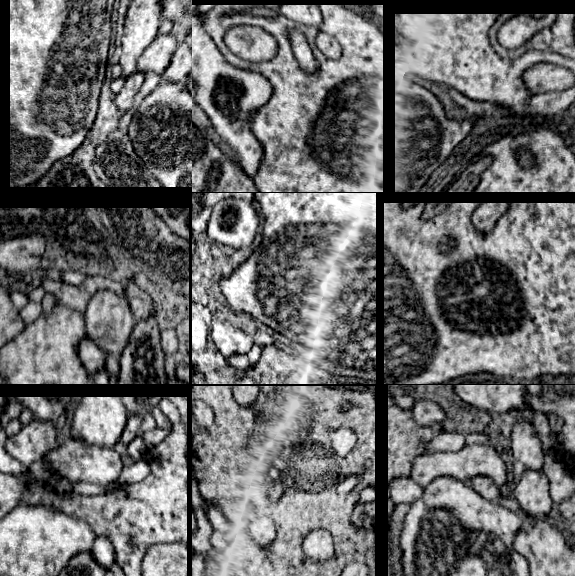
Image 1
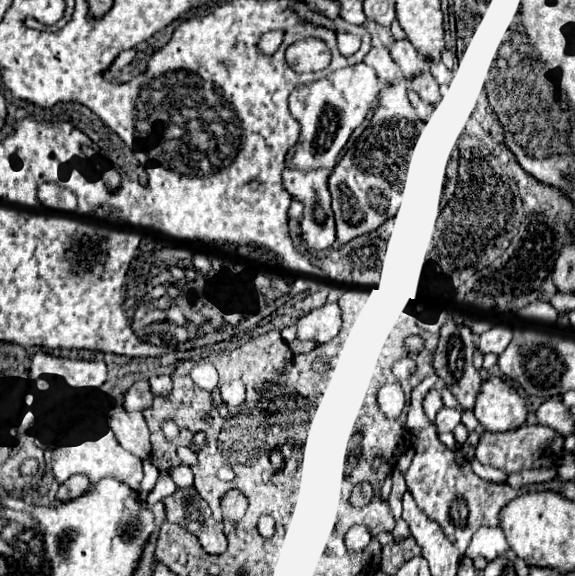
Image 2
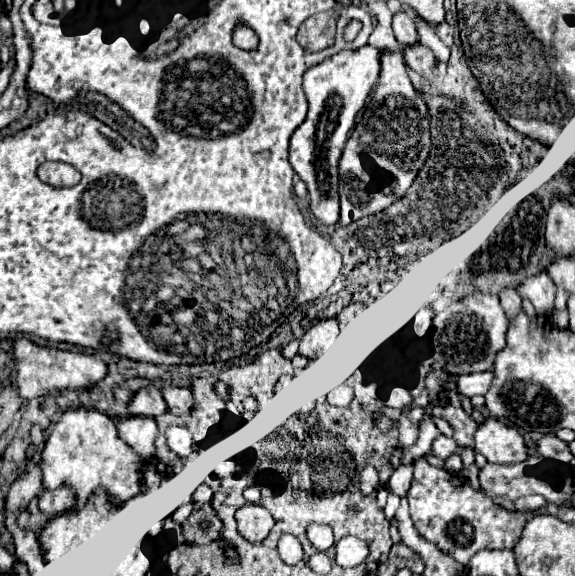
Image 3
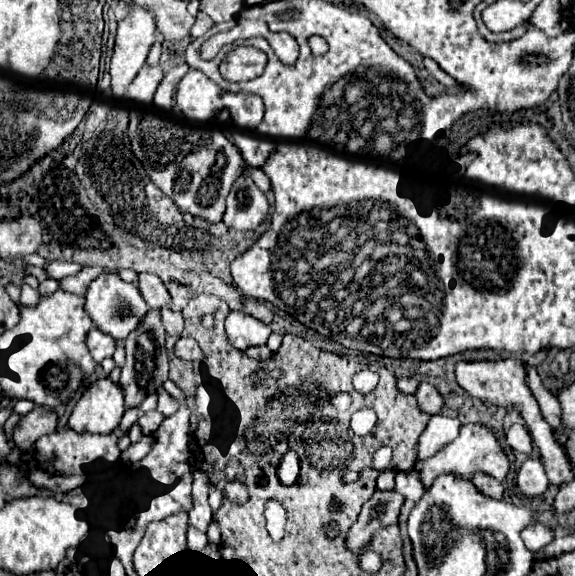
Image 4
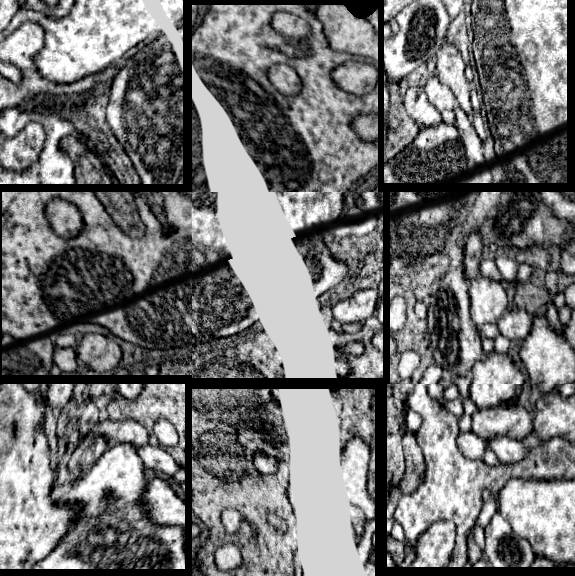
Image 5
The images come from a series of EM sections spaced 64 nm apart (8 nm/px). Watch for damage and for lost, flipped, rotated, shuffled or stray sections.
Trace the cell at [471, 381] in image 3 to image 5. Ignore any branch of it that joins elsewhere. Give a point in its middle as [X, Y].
[515, 325]

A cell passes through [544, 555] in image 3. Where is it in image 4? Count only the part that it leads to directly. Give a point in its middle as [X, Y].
[31, 535]

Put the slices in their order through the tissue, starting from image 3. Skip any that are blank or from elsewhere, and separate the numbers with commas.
3, 2, 4, 1, 5

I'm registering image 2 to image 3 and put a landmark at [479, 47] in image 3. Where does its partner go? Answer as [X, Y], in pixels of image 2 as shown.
[502, 76]

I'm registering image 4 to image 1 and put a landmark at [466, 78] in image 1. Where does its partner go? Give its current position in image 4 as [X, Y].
[450, 54]

